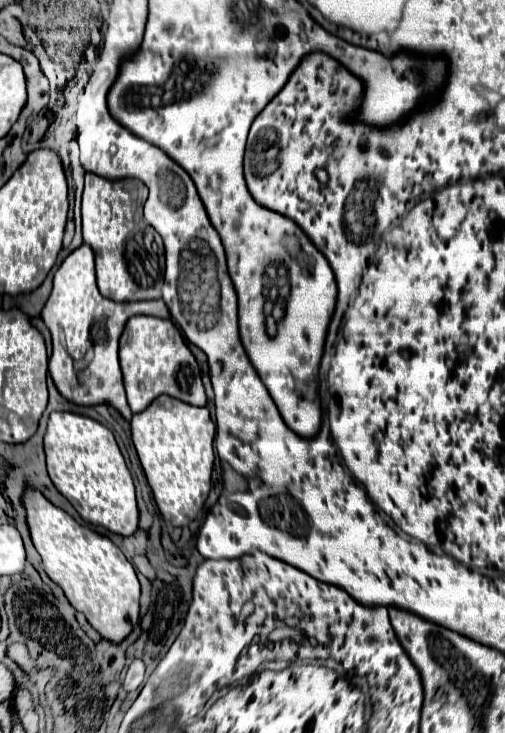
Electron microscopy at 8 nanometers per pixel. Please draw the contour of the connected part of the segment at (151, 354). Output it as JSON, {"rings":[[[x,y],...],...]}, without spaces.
{"rings":[[[148,315],[132,317],[120,337],[120,367],[132,413],[144,411],[158,395],[170,395],[196,407],[206,405],[196,357],[188,349],[180,329],[170,319]]]}

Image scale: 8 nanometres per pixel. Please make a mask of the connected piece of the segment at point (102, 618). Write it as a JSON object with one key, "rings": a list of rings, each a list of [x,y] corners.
{"rings":[[[38,489],[22,495],[32,543],[42,557],[46,575],[64,591],[70,605],[84,613],[88,623],[108,641],[120,643],[138,623],[140,583],[124,553],[104,535],[78,525],[66,511],[46,501]]]}

